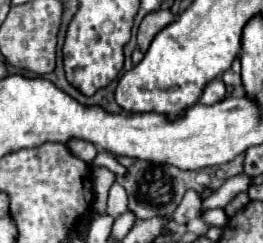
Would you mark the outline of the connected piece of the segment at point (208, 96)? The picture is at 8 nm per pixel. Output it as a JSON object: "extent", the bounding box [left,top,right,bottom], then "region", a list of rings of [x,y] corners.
{"extent":[200,80,226,106],"region":[[[212,80],[204,88],[204,94],[200,96],[200,102],[204,102],[206,106],[212,106],[212,104],[220,102],[220,98],[226,98],[226,86],[224,86],[222,80]]]}

